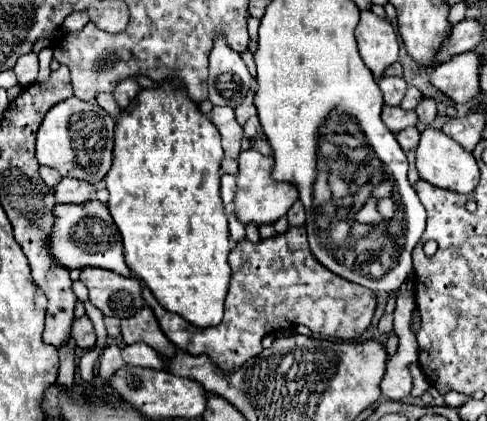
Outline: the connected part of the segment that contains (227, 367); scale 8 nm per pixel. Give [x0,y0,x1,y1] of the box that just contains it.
[143,227,377,371]

